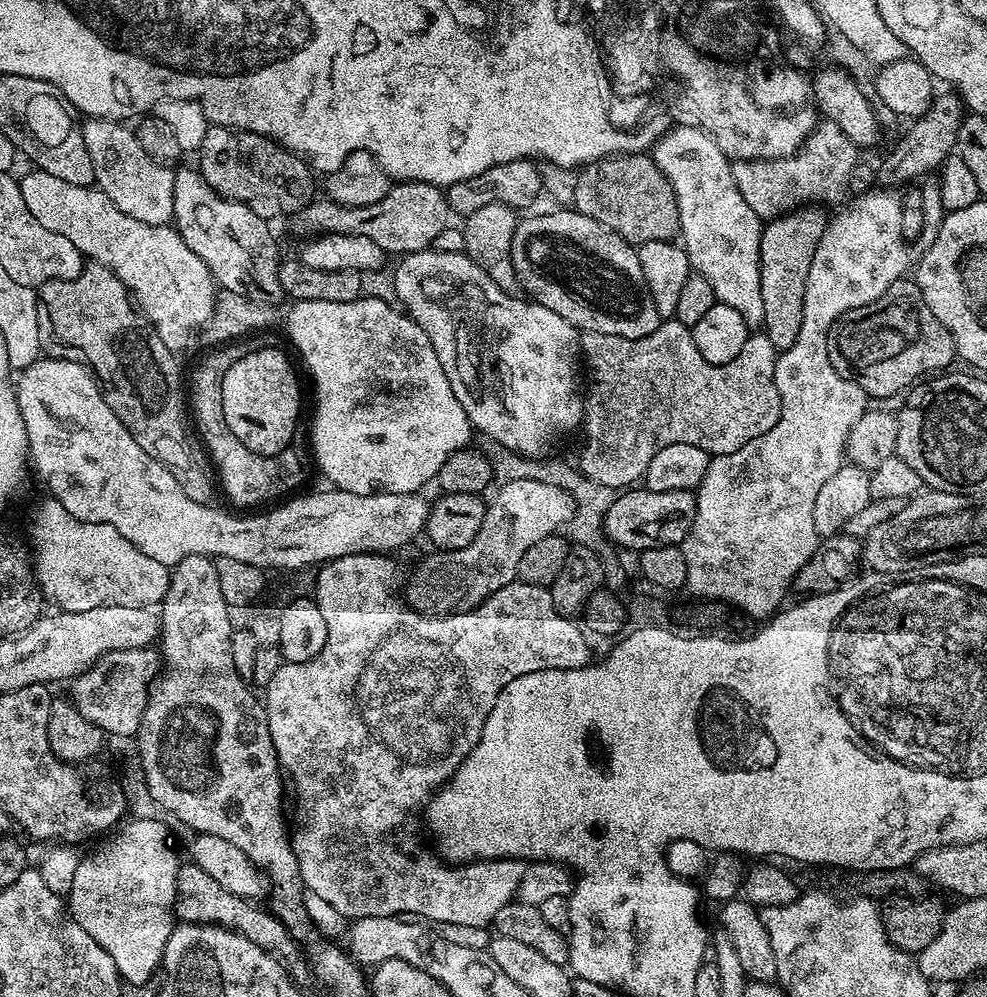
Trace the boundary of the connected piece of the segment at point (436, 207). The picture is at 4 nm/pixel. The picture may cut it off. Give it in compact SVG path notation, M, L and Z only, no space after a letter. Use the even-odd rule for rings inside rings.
M405 180L393 183L386 198L382 198L382 202L370 202L370 206L347 208L327 198L313 199L312 203L295 213L294 221L297 230L305 232L303 235L308 238L326 232L362 234L362 238L370 238L370 242L382 246L386 254L411 254L431 249L434 238L450 227L448 216L450 209L445 189L435 188L426 182Z

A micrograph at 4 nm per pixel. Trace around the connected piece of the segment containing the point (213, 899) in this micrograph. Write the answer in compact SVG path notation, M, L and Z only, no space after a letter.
M191 862L181 863L176 875L176 902L174 916L177 921L185 924L219 924L241 932L247 940L253 940L258 947L275 954L286 965L293 981L309 979L310 969L307 959L298 951L297 941L293 940L288 927L272 915L271 911L264 912L255 903L242 900L222 890L206 870Z

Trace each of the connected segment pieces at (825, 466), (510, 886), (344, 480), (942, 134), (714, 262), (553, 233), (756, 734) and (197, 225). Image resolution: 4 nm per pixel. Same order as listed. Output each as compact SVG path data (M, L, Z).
M861 192L853 199L856 200L853 204L845 203L839 209L841 212L829 219L818 242L818 250L814 250L814 262L810 262L798 338L794 338L794 346L776 358L774 382L780 395L778 422L766 430L766 434L754 438L754 442L746 442L742 450L714 456L708 461L706 478L702 478L700 487L695 489L694 526L690 526L682 545L688 579L686 588L693 592L693 597L733 604L753 618L771 617L785 603L784 595L790 592L798 570L802 570L814 554L818 543L814 530L814 501L818 498L818 490L822 490L822 485L834 475L834 470L845 463L844 447L848 435L854 422L858 422L866 410L864 391L834 370L828 353L828 335L839 316L874 302L874 298L882 298L892 283L907 273L904 271L908 268L908 248L904 245L901 197L892 192Z
M363 552L329 560L315 573L314 599L318 610L322 610L322 619L326 621L326 646L322 646L320 653L310 658L310 662L284 663L278 670L278 674L270 678L265 691L268 693L262 696L276 757L280 760L281 769L287 775L288 772L292 775L292 784L300 795L300 825L297 826L296 833L291 833L292 849L298 858L298 870L302 870L305 889L318 894L318 898L323 898L328 905L334 906L334 910L338 910L338 914L342 914L349 921L371 916L399 916L423 918L436 926L442 923L453 923L459 926L488 928L494 914L498 914L502 906L513 903L518 882L522 882L525 861L473 860L470 864L449 864L427 843L424 845L420 841L419 832L420 828L422 832L422 824L421 821L420 824L416 821L416 811L419 808L421 811L432 799L434 793L452 779L452 775L459 770L462 762L474 750L474 746L480 741L482 726L486 726L486 718L498 702L498 694L502 694L502 690L506 690L506 686L510 686L510 682L514 682L514 678L522 674L534 674L538 670L547 668L585 668L590 663L589 637L585 635L581 625L575 619L566 617L558 611L548 588L539 588L533 584L517 582L506 586L490 594L490 598L486 598L468 612L451 614L417 612L401 597L400 601L398 597L388 593L388 560L389 557L384 554Z
M364 296L354 302L306 302L297 300L288 312L288 336L292 339L291 347L300 351L312 380L316 383L316 417L310 420L310 452L316 455L316 464L320 472L329 480L329 485L335 486L342 492L354 494L374 494L375 492L403 492L421 491L423 484L431 485L436 479L438 470L446 462L450 454L460 448L469 447L473 443L474 429L466 410L462 410L462 402L454 398L454 390L450 390L450 382L446 378L446 370L442 370L442 362L438 362L438 354L434 354L434 346L430 346L430 338L414 322L411 316L405 314L399 307L378 302L378 298Z
M944 90L944 93L937 93L931 102L931 106L917 117L913 124L895 146L892 153L877 162L875 174L879 185L894 186L897 180L900 182L912 182L916 178L924 175L926 172L935 171L944 159L954 149L957 140L957 128L964 117L963 101L960 97L950 90Z
M673 127L674 130L665 131L651 149L652 161L662 170L662 174L670 182L676 195L678 204L678 218L680 219L679 239L688 254L688 261L692 263L692 271L702 274L710 286L714 286L717 301L731 306L742 314L742 322L746 322L749 329L756 330L764 323L762 318L762 282L760 281L760 229L762 222L746 206L742 194L738 194L738 186L734 186L732 160L719 149L707 132L698 128Z
M569 210L569 212L548 212L545 216L528 216L519 221L514 232L512 243L512 261L514 270L520 279L520 287L535 303L546 306L546 310L554 310L558 318L566 318L570 326L574 326L580 332L597 332L598 334L614 334L618 338L646 338L646 334L654 334L662 323L662 317L658 314L658 306L654 306L654 298L650 298L650 290L646 286L646 278L642 274L642 262L638 262L638 251L633 245L628 244L614 230L602 226L602 222L594 222L594 218L586 218L586 214Z
M711 684L705 690L704 696L700 696L700 704L696 704L694 723L696 744L700 744L704 760L712 764L714 771L724 772L724 776L768 772L780 764L780 744L776 744L776 736L772 736L768 724L760 720L760 712L728 684Z
M177 167L175 173L174 227L186 246L206 262L217 285L223 291L258 301L283 301L282 282L278 282L282 253L276 249L276 240L272 237L273 225L254 214L250 206L218 195L195 167Z

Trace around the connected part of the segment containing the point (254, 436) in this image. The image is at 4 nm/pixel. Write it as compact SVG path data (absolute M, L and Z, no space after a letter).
M260 352L257 356L248 356L241 364L236 364L231 374L231 382L224 394L224 412L228 412L228 424L236 431L236 436L244 444L252 444L256 452L276 452L288 432L292 432L292 420L302 419L300 410L300 384L296 381L296 372L292 369L290 356L276 356L276 352Z

